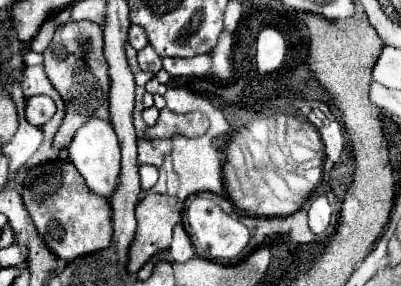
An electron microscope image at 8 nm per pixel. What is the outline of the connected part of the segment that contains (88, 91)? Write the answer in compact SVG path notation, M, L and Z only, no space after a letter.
M67 22L61 24L55 30L55 36L47 50L43 52L43 66L47 72L47 78L55 86L55 90L61 94L65 102L65 118L59 126L53 148L67 148L75 136L75 132L89 120L89 118L101 118L109 120L109 72L107 72L107 60L103 56L103 36L101 26L95 22Z

